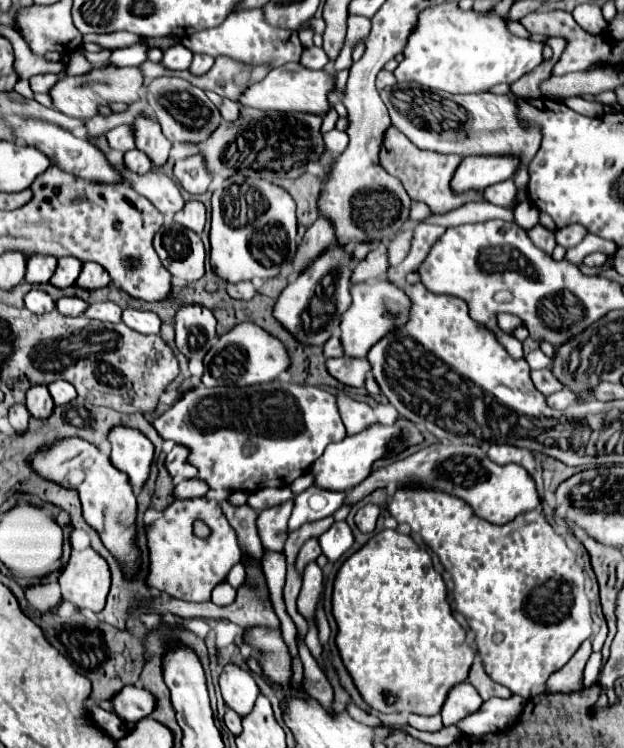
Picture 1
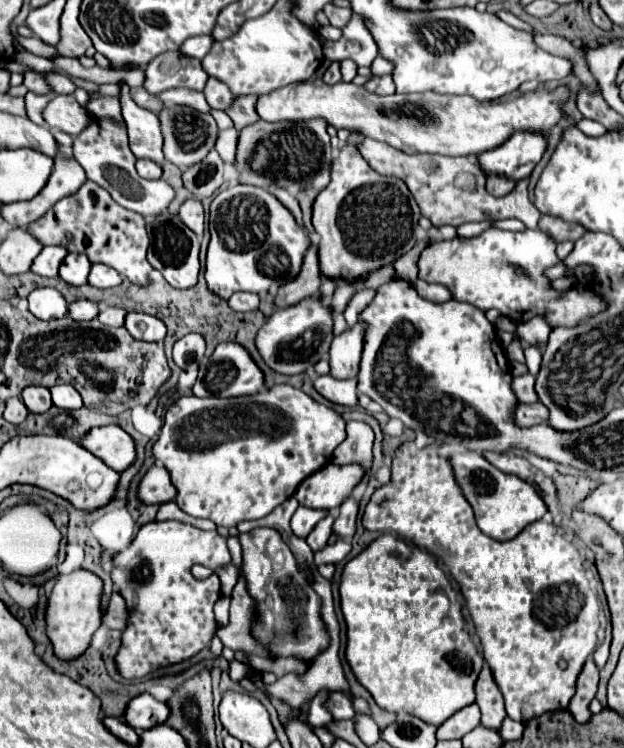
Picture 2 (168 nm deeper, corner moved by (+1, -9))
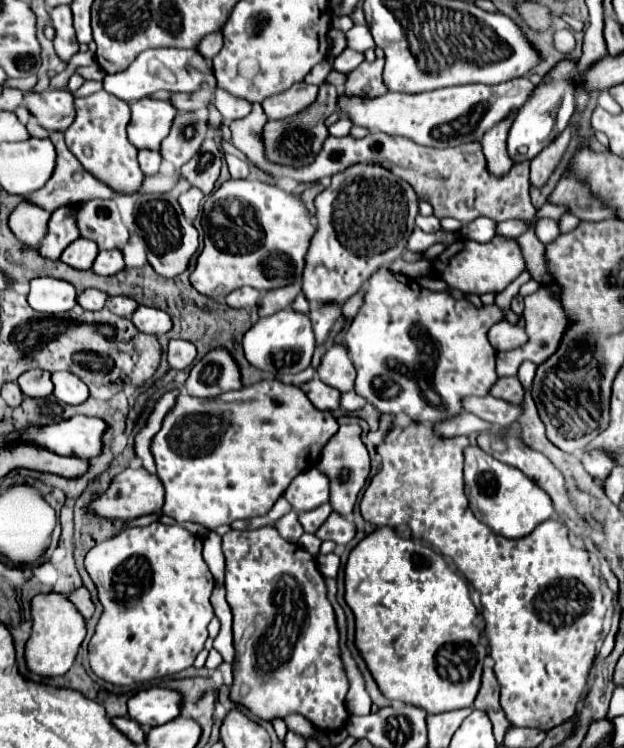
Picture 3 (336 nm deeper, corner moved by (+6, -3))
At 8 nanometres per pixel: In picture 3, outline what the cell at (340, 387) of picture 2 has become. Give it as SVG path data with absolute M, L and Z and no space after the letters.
M315 378L311 382L305 382L301 386L301 390L305 392L309 402L317 410L329 410L329 412L333 412L333 410L339 408L339 396L341 396L341 392L333 390L331 386L325 386L323 382L319 382L319 378Z

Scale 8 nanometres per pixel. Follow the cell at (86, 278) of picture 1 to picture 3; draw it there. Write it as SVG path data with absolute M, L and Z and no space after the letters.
M103 250L99 252L95 264L93 264L93 270L101 276L109 276L109 274L117 274L119 270L125 268L125 262L123 262L123 254L121 250Z

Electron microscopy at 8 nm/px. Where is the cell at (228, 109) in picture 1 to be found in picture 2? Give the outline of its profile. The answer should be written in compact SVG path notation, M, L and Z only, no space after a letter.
M228 128L228 130L220 130L218 132L218 140L216 140L216 150L222 156L222 160L226 164L234 162L234 148L236 148L236 140L238 140L238 130L236 128Z

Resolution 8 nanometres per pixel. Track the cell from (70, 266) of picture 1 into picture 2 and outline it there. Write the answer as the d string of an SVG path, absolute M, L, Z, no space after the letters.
M68 254L66 260L60 264L60 278L70 286L82 286L86 284L88 272L90 272L90 260L82 254Z

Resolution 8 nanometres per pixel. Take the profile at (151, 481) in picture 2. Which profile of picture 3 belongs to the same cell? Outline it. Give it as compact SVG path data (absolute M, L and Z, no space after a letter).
M137 468L137 470L123 470L119 472L109 488L95 496L89 504L87 504L87 512L97 516L97 518L105 518L105 520L133 520L145 514L161 514L163 508L163 486L161 480L153 474L149 474L145 468Z

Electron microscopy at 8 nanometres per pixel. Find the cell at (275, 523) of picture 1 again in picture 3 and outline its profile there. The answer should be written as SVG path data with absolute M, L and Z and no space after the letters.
M273 526L253 532L229 530L223 536L223 556L225 590L233 612L235 644L233 684L229 690L231 702L245 706L253 716L265 722L273 722L275 718L285 720L289 714L301 714L321 732L343 730L349 720L345 708L349 680L343 670L335 612L327 598L325 576L319 572L316 559L297 544L285 542Z

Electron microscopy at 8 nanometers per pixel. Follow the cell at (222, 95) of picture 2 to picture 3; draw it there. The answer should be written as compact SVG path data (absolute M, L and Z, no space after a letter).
M217 90L215 92L215 102L213 104L221 112L225 124L231 124L233 120L245 118L251 112L251 104L249 102L245 102L241 98L233 98L231 94L225 94L225 90Z

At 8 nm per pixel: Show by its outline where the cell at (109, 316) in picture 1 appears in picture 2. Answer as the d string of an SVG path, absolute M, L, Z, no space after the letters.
M104 308L98 314L98 320L106 326L124 326L124 316L126 312L122 312L122 308Z

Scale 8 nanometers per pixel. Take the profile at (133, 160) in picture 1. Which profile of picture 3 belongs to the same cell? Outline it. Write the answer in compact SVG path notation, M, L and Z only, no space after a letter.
M141 150L139 152L139 164L143 174L157 174L159 172L159 164L161 164L161 154L157 150Z

